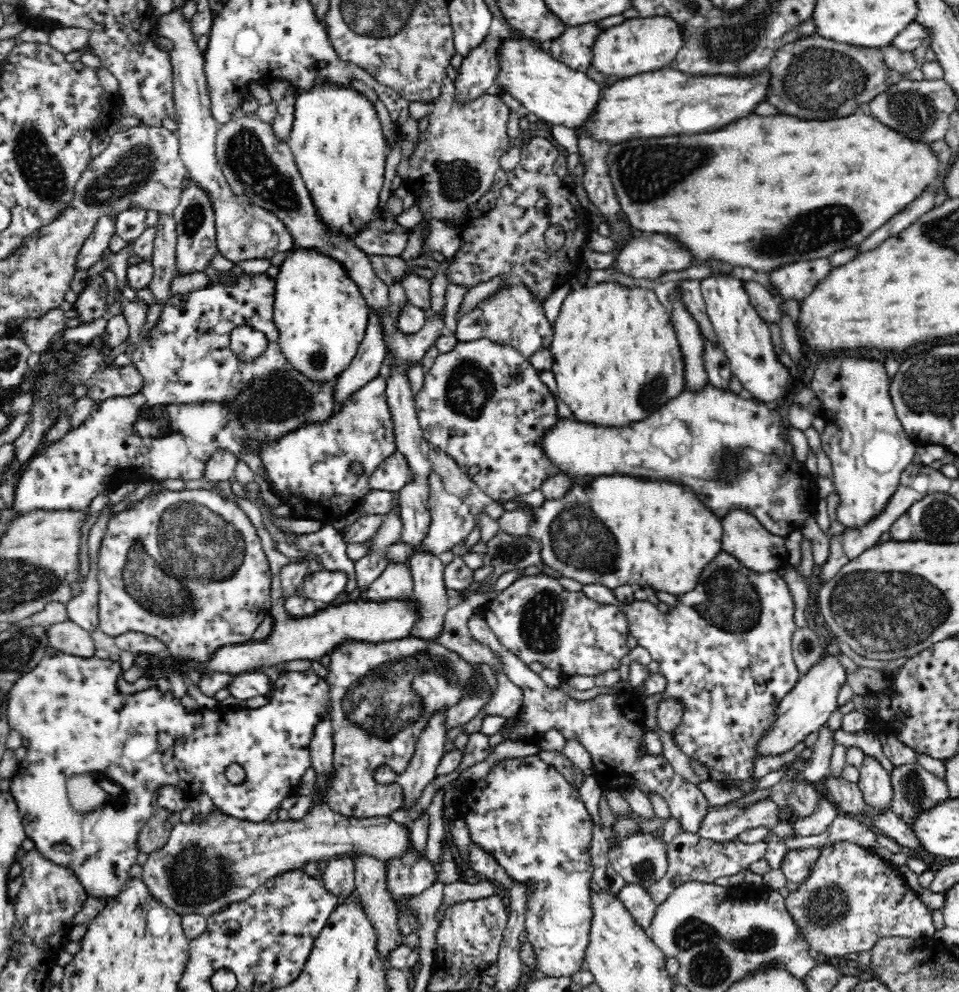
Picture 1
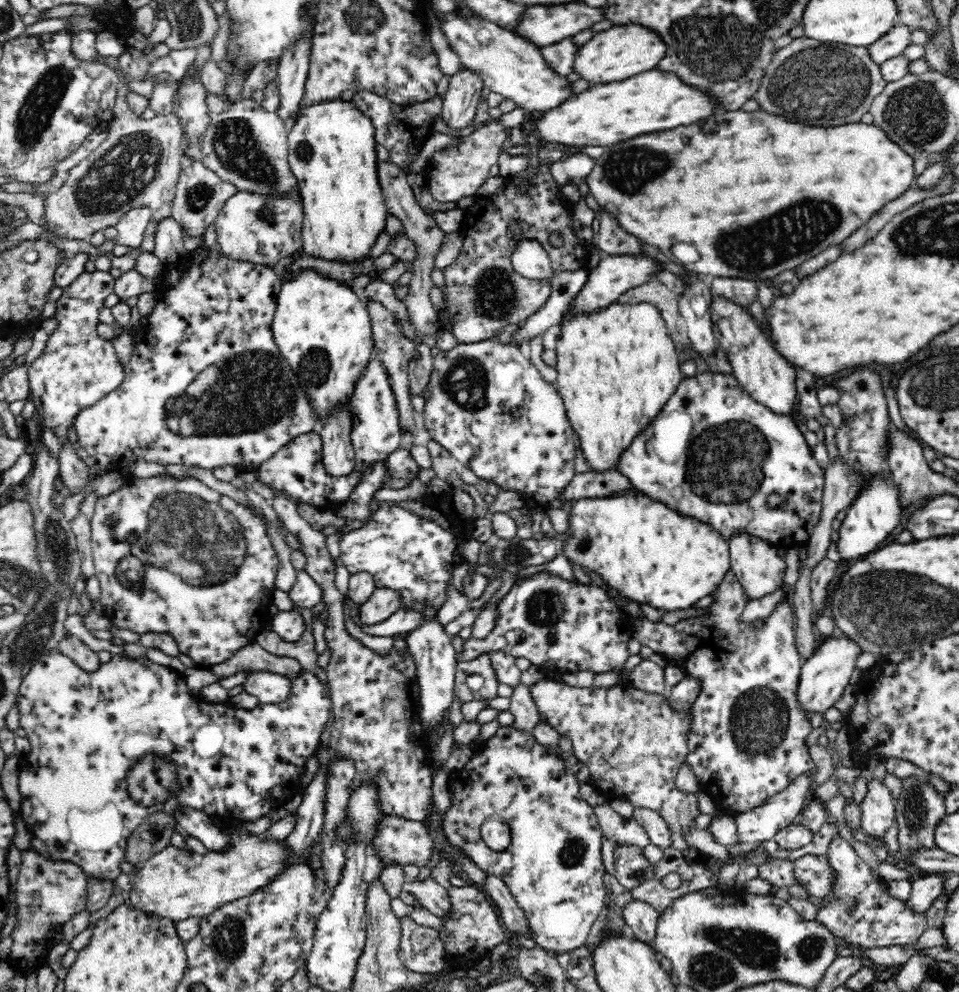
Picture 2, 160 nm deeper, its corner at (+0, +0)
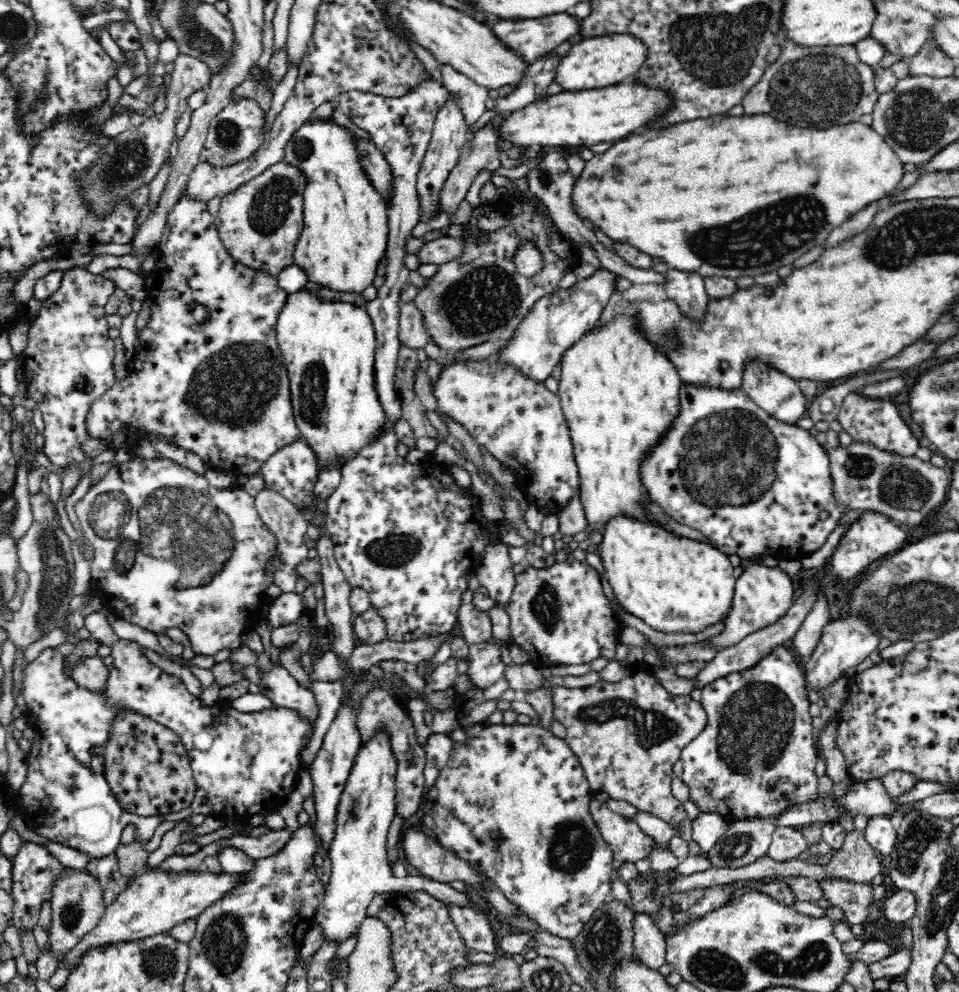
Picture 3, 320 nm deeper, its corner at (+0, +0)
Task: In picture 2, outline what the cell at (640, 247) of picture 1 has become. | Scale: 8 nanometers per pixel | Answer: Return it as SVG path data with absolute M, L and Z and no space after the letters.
M644 253L639 257L610 255L606 259L600 259L596 267L588 270L588 278L586 278L584 286L580 288L580 292L571 303L569 310L562 316L558 325L561 326L566 319L571 319L576 315L590 315L596 314L600 310L606 310L608 306L615 304L627 290L652 279L652 274L655 274L654 268L656 268L656 265Z

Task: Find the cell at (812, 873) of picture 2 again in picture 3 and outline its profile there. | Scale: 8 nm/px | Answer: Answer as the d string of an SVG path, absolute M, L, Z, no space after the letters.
M840 879L820 881L825 898L836 904L844 913L844 920L851 925L864 925L875 906L872 883L854 884Z

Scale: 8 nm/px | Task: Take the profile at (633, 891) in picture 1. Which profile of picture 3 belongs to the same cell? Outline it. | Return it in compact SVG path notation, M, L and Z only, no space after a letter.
M636 914L634 920L634 958L646 967L658 970L667 960L667 944L665 935L655 926L650 915Z

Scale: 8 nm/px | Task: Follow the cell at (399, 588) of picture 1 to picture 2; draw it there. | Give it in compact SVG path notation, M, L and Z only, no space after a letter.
M374 589L372 596L359 606L359 619L362 625L370 626L384 622L400 606L400 597L394 589Z

